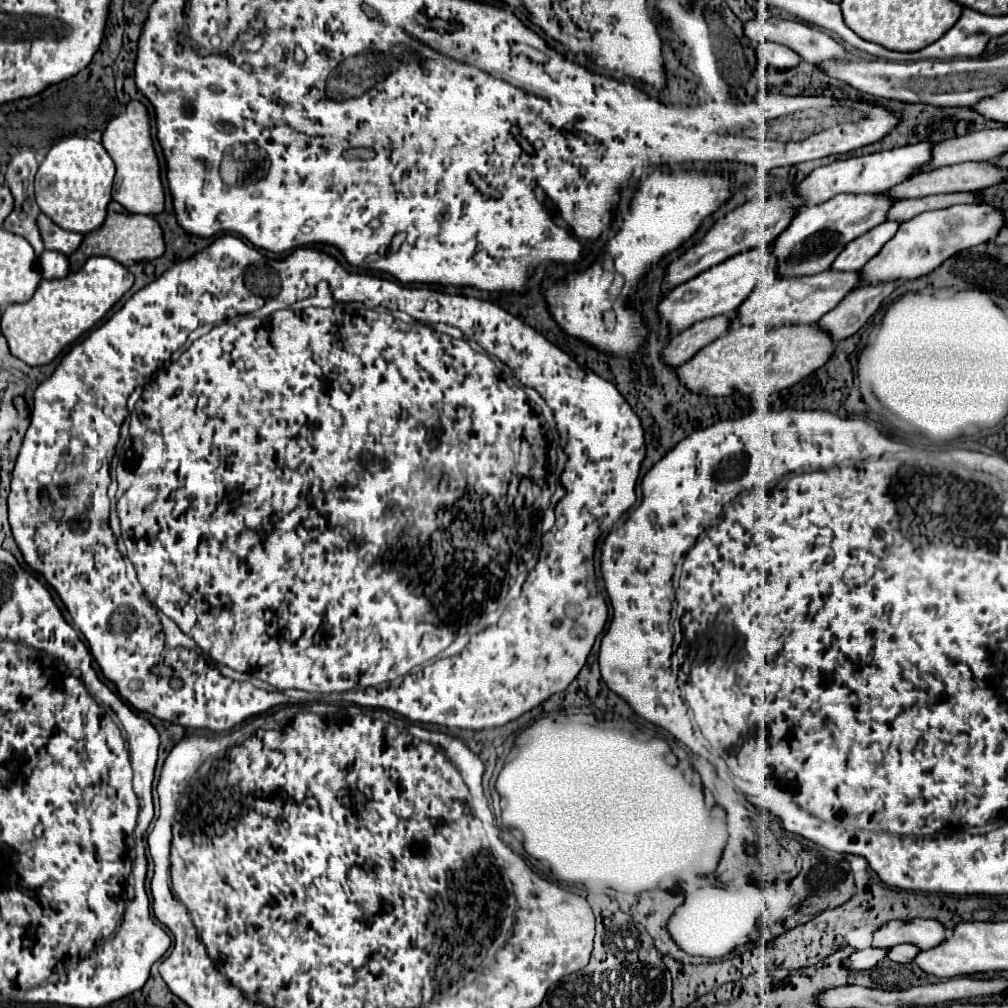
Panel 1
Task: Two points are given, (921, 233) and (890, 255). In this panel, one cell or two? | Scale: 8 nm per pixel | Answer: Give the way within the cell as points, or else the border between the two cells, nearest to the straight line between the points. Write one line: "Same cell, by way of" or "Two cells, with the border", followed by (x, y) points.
Same cell, by way of (905, 247)

